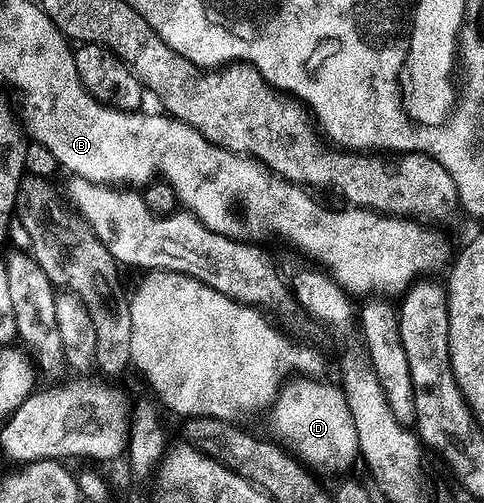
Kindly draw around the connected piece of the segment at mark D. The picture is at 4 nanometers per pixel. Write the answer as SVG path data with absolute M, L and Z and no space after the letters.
M317 379L294 380L278 394L271 407L272 413L276 436L285 438L284 444L306 466L326 465L333 469L337 461L349 461L358 456L358 427L352 423L344 391L336 384L323 385Z

